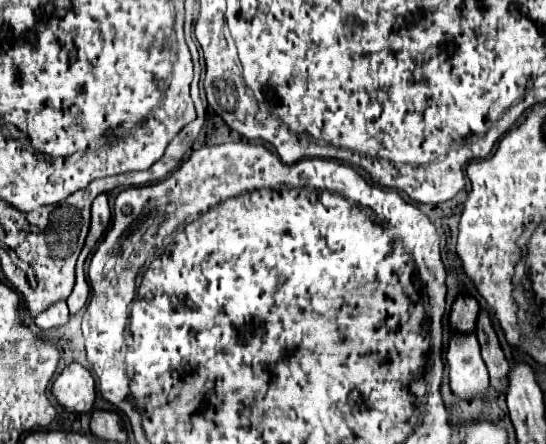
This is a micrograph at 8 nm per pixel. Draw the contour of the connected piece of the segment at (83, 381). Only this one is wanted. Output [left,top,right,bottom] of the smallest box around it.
[52,362,96,412]

